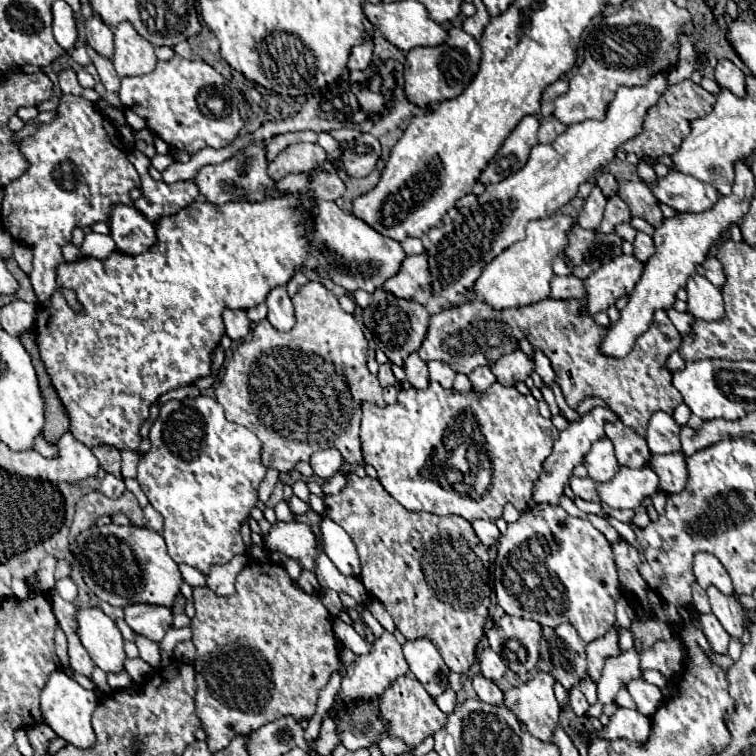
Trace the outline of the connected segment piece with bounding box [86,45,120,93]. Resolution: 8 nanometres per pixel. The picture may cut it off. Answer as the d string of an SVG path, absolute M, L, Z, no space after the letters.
M86 45L86 49L88 49L88 55L90 55L90 59L92 59L92 63L94 63L94 67L96 67L98 75L100 75L100 81L104 83L104 87L108 91L118 93L118 89L120 89L120 77L116 75L112 61L106 59L106 57L102 57L102 55L98 55L90 45Z

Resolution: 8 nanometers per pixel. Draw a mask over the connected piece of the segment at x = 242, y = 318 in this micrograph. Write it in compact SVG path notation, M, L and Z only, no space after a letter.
M224 309L222 317L224 317L224 325L226 325L226 335L232 341L244 339L250 333L250 319L244 309Z

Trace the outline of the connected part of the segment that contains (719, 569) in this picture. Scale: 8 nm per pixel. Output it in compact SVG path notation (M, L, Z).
M696 553L694 561L692 561L692 571L696 575L696 583L706 589L708 585L718 587L718 591L722 591L724 595L732 595L732 581L726 573L726 569L720 565L720 561L710 555L710 553Z

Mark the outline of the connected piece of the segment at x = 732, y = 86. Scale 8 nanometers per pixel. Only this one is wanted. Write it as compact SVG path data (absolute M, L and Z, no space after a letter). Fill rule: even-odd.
M720 59L714 67L714 77L722 89L728 89L738 97L746 95L746 75L732 61Z

